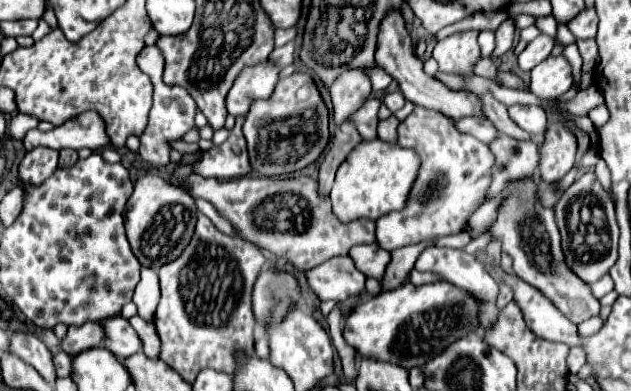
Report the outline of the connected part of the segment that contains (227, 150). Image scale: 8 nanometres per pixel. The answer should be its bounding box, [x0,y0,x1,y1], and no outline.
[192,116,252,178]

